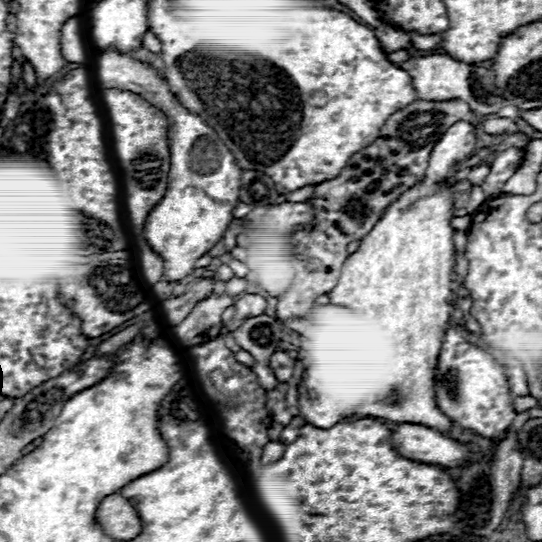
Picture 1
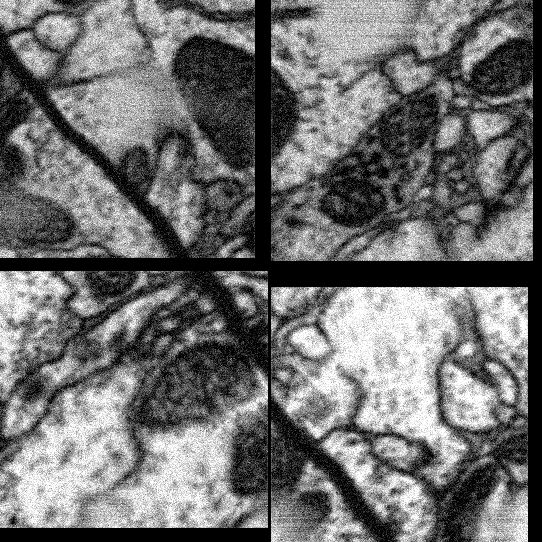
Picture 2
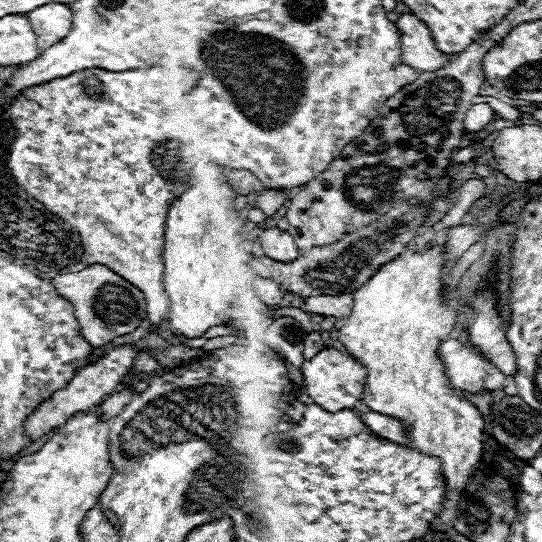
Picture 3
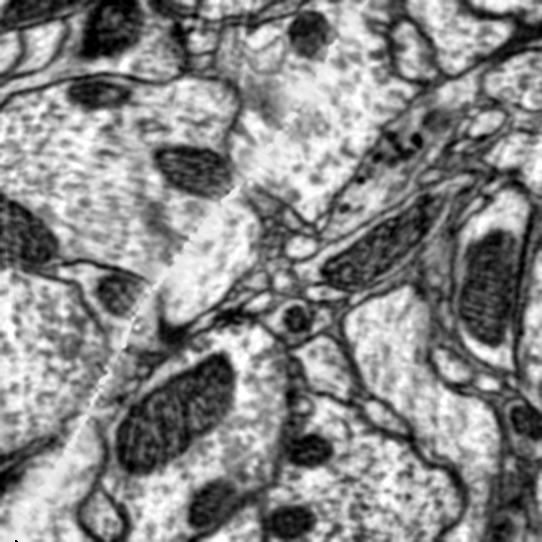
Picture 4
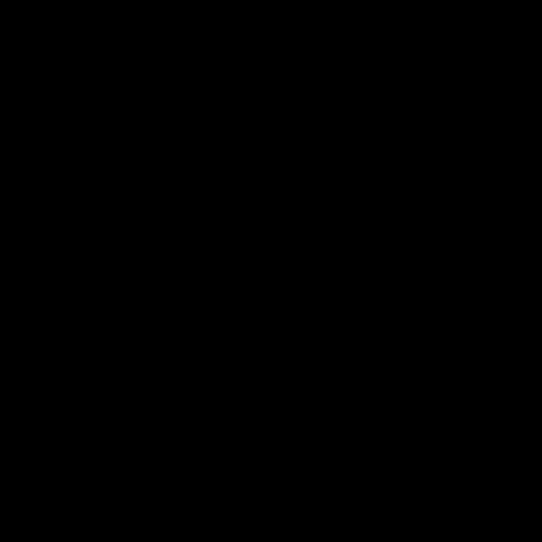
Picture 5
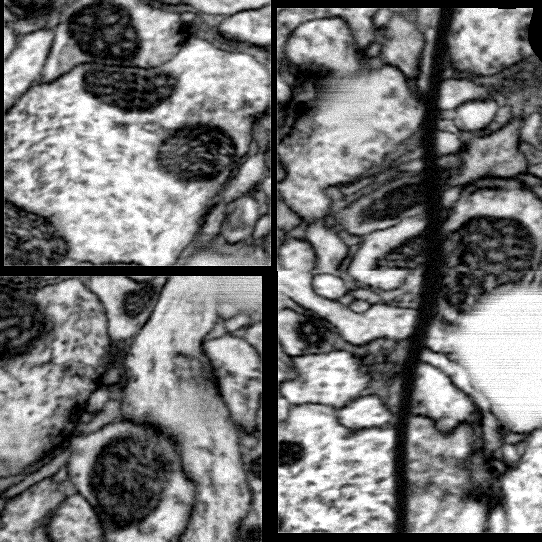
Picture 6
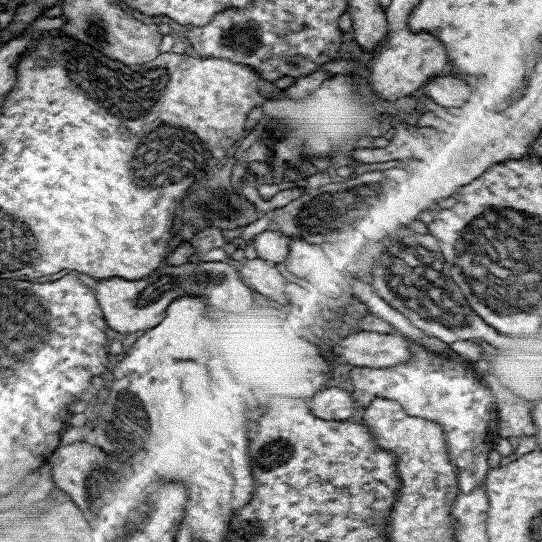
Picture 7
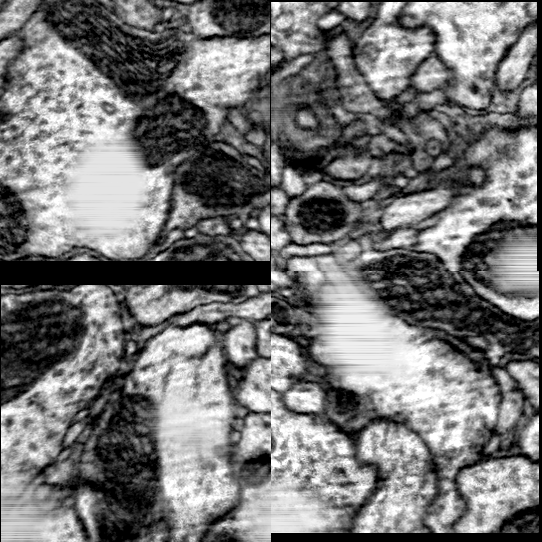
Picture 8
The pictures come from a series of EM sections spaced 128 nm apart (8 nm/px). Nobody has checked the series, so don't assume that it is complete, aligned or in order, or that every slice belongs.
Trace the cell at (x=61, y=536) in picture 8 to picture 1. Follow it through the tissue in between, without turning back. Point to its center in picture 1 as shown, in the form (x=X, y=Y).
(x=117, y=517)

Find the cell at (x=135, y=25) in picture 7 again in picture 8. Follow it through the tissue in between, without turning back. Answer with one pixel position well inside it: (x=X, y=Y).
(x=129, y=7)

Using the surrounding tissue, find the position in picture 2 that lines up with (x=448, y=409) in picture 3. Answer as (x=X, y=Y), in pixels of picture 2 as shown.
(x=438, y=431)

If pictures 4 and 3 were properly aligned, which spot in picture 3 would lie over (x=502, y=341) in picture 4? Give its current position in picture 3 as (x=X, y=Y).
(x=502, y=333)

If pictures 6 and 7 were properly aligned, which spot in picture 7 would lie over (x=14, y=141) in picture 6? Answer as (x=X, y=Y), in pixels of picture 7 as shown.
(x=9, y=139)

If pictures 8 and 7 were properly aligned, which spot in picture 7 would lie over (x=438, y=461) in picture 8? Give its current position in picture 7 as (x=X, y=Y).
(x=450, y=462)

